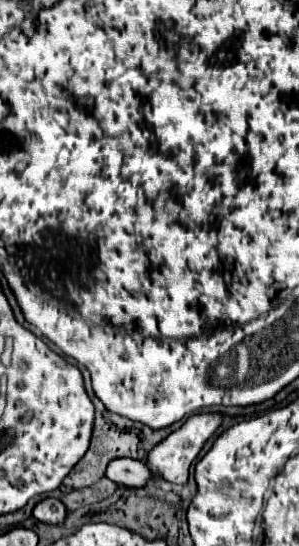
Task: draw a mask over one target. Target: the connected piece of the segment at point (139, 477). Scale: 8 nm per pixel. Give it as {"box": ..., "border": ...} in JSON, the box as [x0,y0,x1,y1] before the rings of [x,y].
{"box":[107,457,153,487],"border":[[[123,457],[123,459],[113,459],[109,463],[107,477],[123,487],[145,487],[151,481],[153,471],[143,461]]]}

